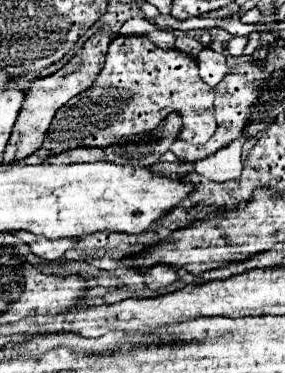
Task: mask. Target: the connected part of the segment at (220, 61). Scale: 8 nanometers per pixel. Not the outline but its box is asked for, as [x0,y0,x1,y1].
[197,47,229,89]

